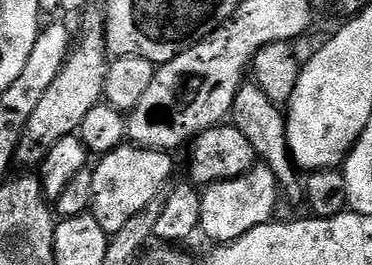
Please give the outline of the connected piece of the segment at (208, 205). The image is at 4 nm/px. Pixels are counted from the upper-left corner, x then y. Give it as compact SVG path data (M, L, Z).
M256 162L241 177L233 177L229 181L212 183L202 188L201 221L199 231L215 245L231 243L237 237L249 233L249 229L257 229L257 225L265 225L276 218L275 206L279 203L281 188L277 177L273 177L273 169L261 162Z

